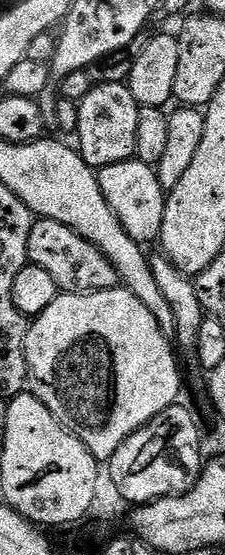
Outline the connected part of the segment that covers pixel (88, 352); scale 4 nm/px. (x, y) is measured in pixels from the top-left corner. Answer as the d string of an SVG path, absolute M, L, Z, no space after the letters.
M116 285L110 287L108 291L60 293L41 314L34 316L32 323L35 324L32 327L30 324L26 328L23 341L23 361L27 365L26 386L29 388L30 394L35 395L37 401L41 401L41 405L45 405L45 409L49 409L49 413L53 413L53 417L57 417L57 421L68 433L76 435L84 443L96 461L110 460L112 453L132 433L141 429L153 417L160 415L166 407L172 406L178 400L175 398L179 395L179 371L175 365L171 349L167 345L168 336L159 327L159 322L149 313L149 309L144 307L141 301L137 301L137 297L133 297L133 293L128 291L126 287Z

